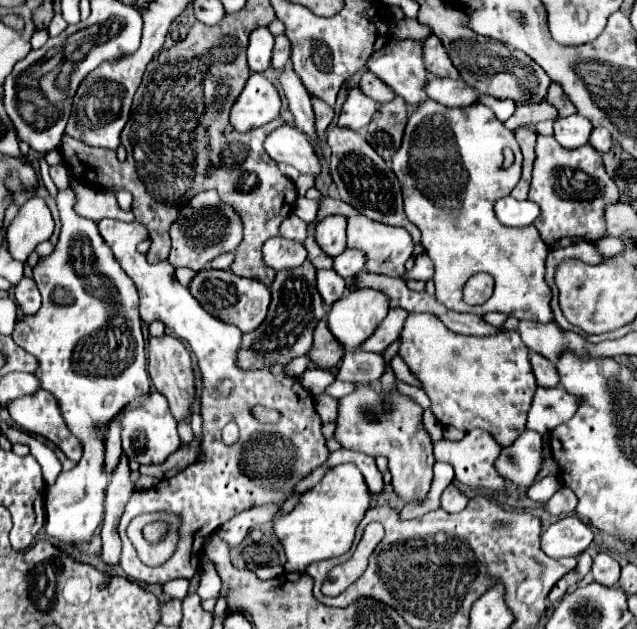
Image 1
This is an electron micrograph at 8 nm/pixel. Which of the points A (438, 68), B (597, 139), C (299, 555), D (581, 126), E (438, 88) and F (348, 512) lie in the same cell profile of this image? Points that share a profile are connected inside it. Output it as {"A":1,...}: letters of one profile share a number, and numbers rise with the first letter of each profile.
{"A":1,"B":2,"C":3,"D":4,"E":5,"F":3}

